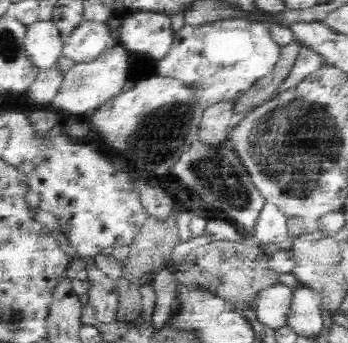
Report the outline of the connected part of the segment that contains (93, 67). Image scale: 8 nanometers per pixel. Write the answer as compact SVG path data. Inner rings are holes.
M116 46L91 61L75 62L71 69L64 74L57 94L50 101L51 107L55 107L61 112L69 111L75 115L81 115L87 111L91 111L92 114L104 102L129 86L132 78L135 77L135 67L129 65L127 60L127 51Z

